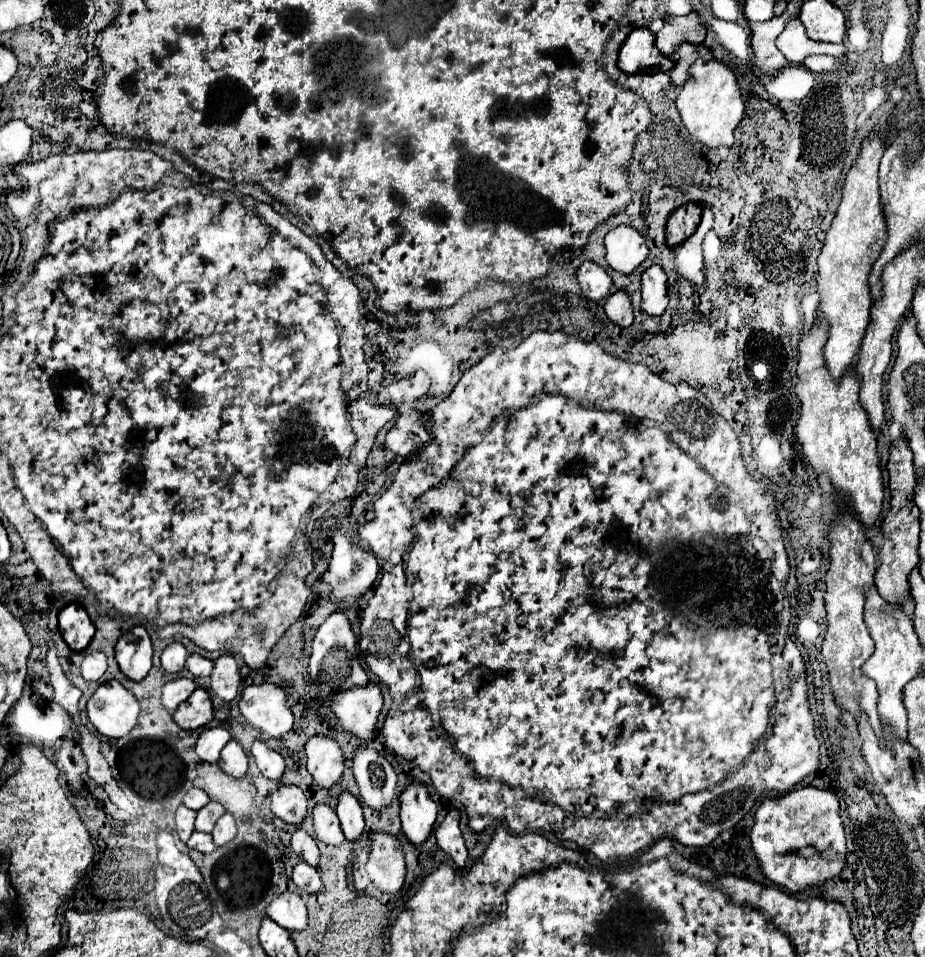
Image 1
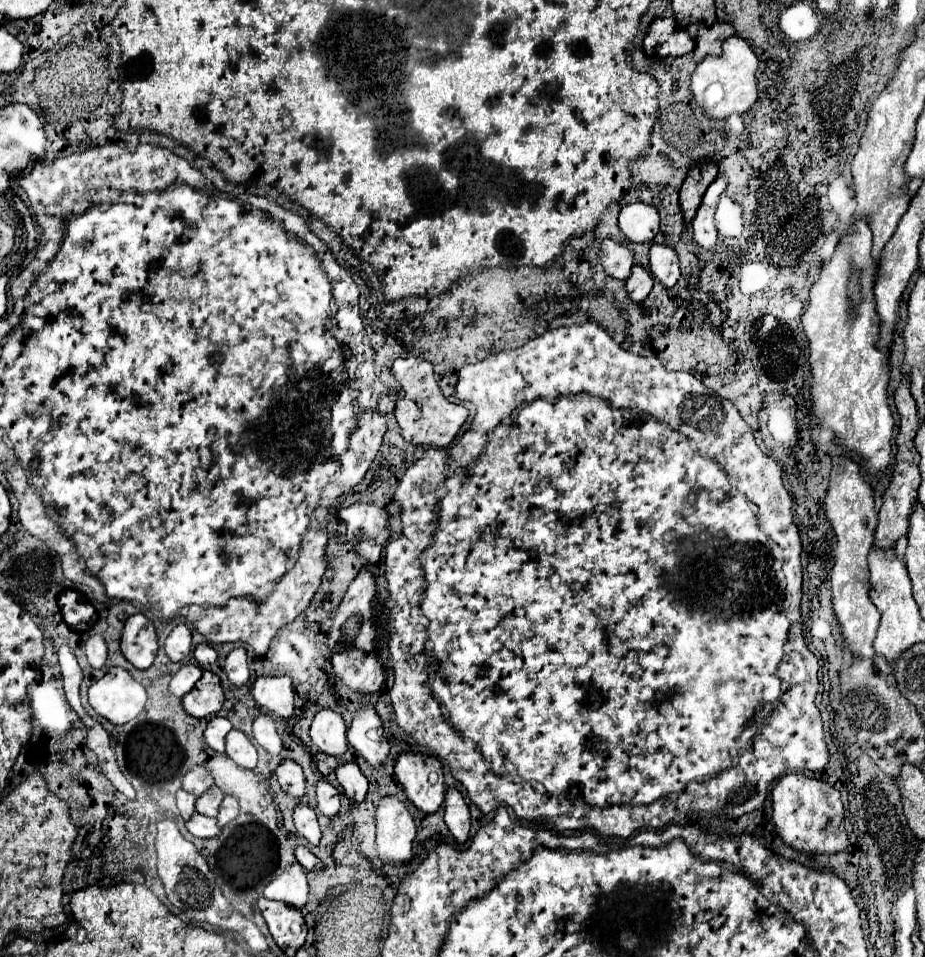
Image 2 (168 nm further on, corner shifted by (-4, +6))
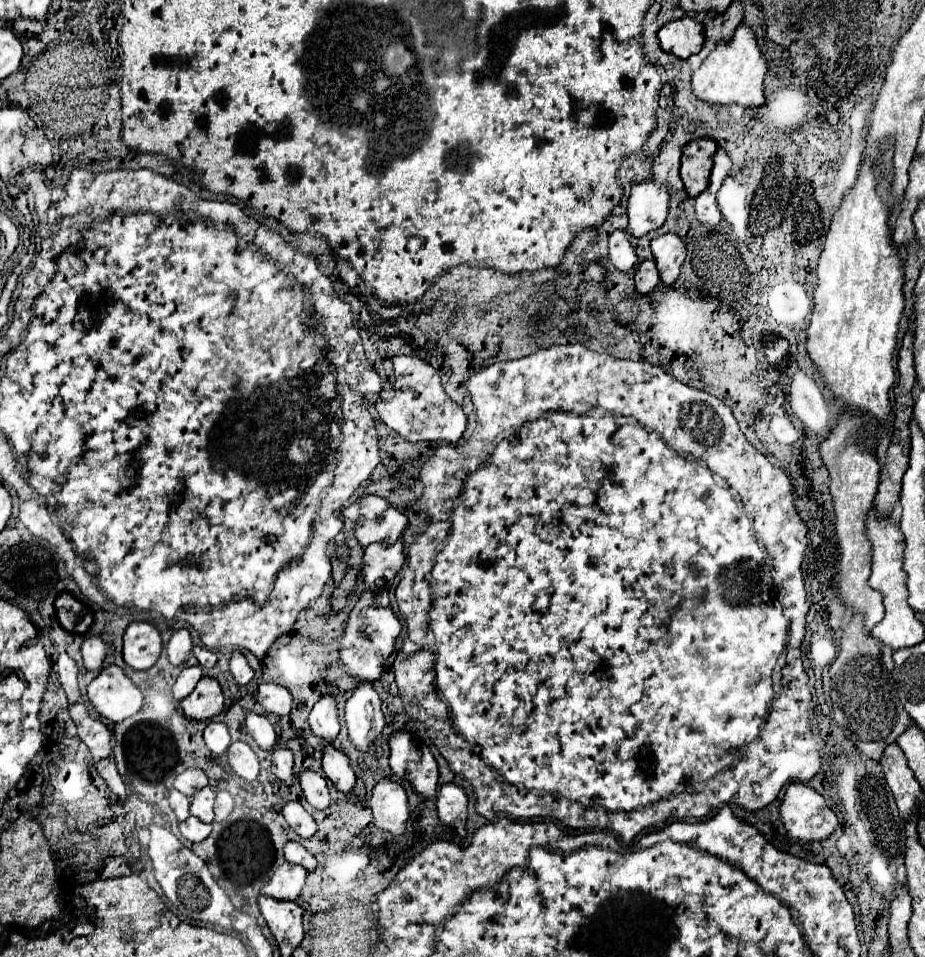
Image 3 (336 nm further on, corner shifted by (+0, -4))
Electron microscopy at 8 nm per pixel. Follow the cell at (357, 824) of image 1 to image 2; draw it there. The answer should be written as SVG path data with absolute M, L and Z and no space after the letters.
M356 760L344 762L336 768L336 778L340 782L340 786L344 788L346 796L350 802L362 802L366 798L368 792L368 780L366 776L360 772Z

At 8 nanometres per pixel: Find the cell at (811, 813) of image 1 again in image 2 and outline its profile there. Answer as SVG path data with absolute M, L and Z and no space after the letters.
M786 774L772 790L774 814L778 834L796 850L804 852L840 852L848 846L848 836L844 830L844 810L840 792L824 780L806 778L804 774Z

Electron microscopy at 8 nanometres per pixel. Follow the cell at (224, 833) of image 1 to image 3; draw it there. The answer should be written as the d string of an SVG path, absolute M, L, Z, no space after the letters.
M218 792L218 796L216 796L216 804L214 804L214 814L216 814L214 822L222 822L222 820L226 820L226 816L232 812L232 808L234 808L234 800L232 800L232 796L230 796L228 792Z

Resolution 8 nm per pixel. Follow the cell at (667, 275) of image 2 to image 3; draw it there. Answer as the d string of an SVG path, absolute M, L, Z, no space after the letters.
M668 232L664 236L654 238L650 248L652 248L654 262L658 266L658 272L660 272L660 280L666 286L672 286L680 276L680 262L686 256L684 242L676 234Z

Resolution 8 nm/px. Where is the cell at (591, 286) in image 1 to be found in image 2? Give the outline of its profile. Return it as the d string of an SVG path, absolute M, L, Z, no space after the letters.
M606 238L602 242L600 262L602 262L606 274L610 274L618 280L626 280L630 276L630 268L634 266L634 254L624 244L620 244L612 238Z

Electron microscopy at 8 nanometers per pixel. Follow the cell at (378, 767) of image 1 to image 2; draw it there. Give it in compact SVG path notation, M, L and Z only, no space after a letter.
M362 704L354 712L354 720L346 732L348 742L370 766L380 766L390 750L390 744L382 730L382 720L372 704Z

